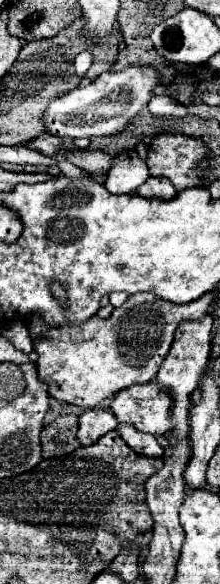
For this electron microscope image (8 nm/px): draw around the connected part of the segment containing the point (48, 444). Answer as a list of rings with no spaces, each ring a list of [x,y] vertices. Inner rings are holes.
[[[60,416],[52,424],[48,424],[42,430],[40,436],[40,446],[42,446],[42,456],[44,458],[60,458],[76,450],[78,438],[78,418],[76,416]]]

